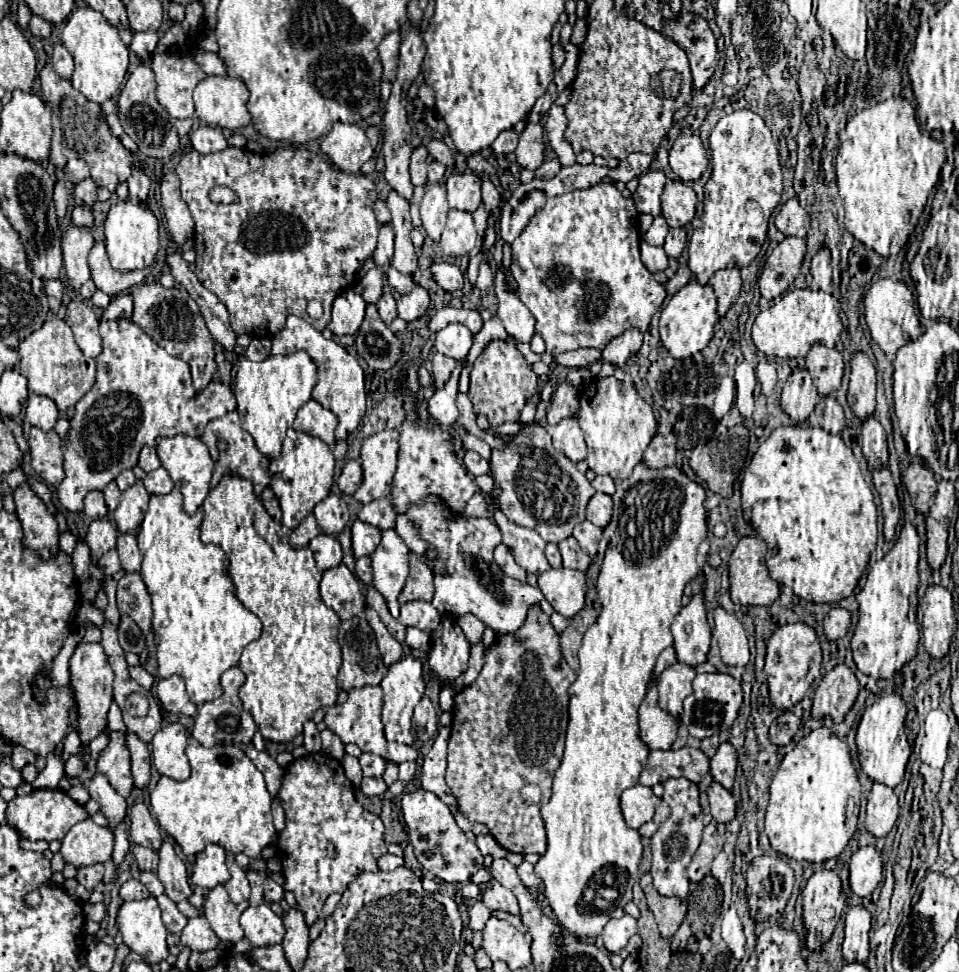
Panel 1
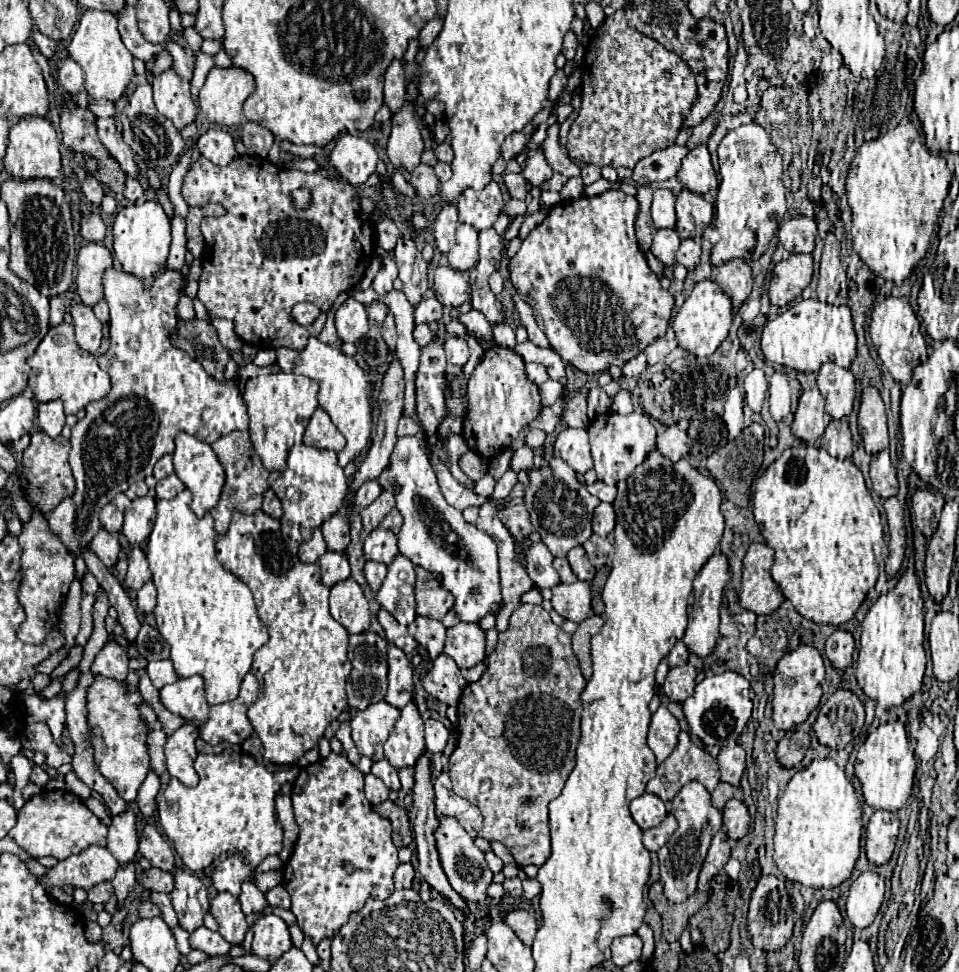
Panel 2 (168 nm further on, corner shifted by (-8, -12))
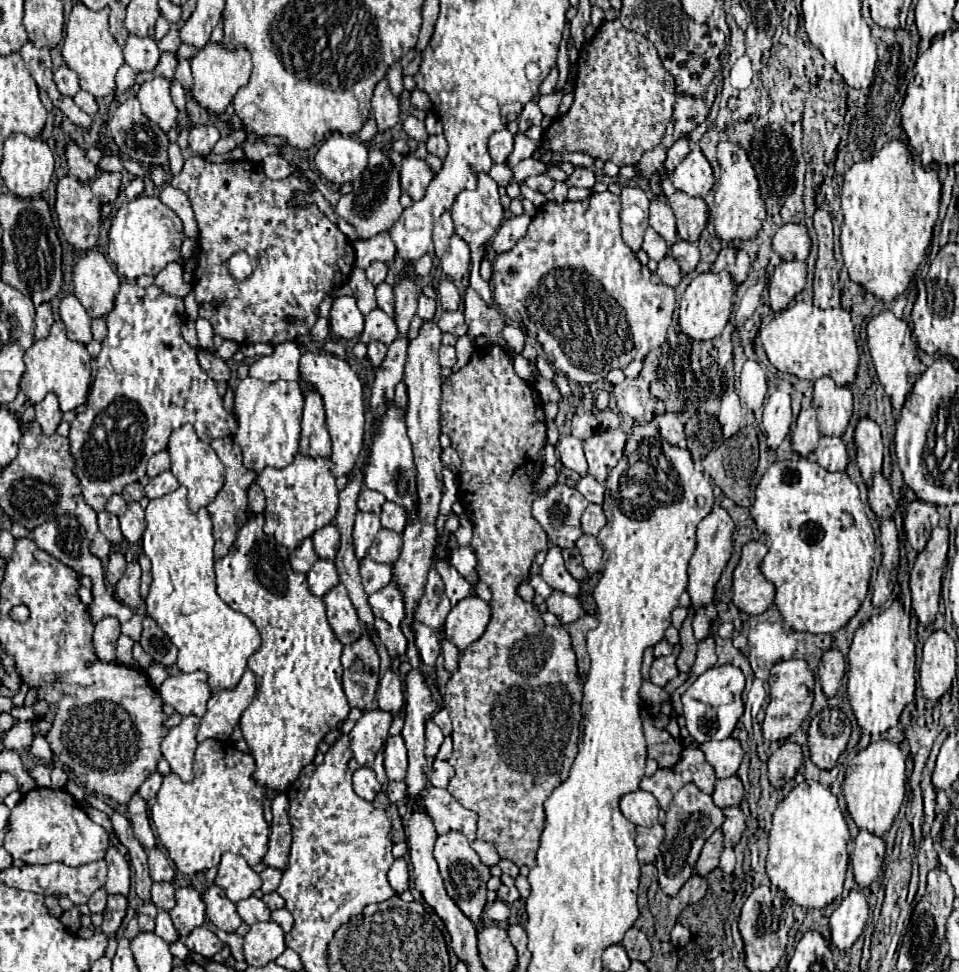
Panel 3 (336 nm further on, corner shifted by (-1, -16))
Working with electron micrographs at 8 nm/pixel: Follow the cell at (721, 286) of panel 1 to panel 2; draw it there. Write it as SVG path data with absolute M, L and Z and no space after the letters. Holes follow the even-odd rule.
M732 260L728 264L724 264L718 270L718 278L716 284L726 292L726 296L732 300L732 310L734 314L738 312L740 304L748 298L748 294L752 292L752 272L750 272L750 264L746 264L746 260Z

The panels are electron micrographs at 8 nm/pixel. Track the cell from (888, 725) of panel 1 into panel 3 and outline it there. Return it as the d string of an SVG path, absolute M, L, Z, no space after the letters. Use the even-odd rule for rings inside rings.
M873 742L849 762L843 782L843 796L847 802L847 812L857 824L857 828L867 830L883 838L895 816L899 814L905 796L905 756L893 742Z

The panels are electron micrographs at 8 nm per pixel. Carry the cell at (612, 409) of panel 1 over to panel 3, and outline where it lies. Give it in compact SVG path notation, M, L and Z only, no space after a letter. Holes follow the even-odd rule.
M623 428L601 430L585 440L585 456L589 462L589 474L605 484L609 470L621 458L621 448L625 446L627 434Z

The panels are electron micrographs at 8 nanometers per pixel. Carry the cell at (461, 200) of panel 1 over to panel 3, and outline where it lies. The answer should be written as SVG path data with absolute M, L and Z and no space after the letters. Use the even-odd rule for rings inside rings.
M479 172L477 174L477 188L475 190L463 190L455 198L455 202L451 206L451 216L455 222L455 234L461 236L469 244L471 260L477 266L477 262L481 262L481 254L483 254L485 246L491 242L491 238L495 236L495 232L499 230L501 220L503 220L503 206L499 202L497 182L489 174Z

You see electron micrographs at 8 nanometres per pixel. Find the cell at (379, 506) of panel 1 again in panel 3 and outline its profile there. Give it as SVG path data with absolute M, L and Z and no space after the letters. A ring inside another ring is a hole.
M385 502L383 512L381 512L381 526L383 528L389 528L389 530L401 534L405 528L405 520L407 520L407 512L403 506L399 506L395 502Z

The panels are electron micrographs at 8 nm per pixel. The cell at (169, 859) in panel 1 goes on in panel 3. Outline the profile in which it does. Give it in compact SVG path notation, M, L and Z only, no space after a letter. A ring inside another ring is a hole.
M191 886L179 888L175 896L177 896L177 906L169 914L179 936L187 938L195 928L205 924L205 904Z

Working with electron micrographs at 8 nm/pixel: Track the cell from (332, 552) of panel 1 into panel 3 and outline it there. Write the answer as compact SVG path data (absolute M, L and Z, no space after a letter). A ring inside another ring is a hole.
M317 560L307 574L307 584L315 596L319 598L325 596L333 586L339 584L339 574L335 564L331 560Z

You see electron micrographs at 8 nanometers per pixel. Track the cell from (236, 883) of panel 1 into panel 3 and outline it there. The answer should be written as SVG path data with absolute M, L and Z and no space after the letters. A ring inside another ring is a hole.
M249 896L241 902L237 902L237 912L243 918L243 922L249 926L255 922L267 922L271 916L271 910L257 896Z

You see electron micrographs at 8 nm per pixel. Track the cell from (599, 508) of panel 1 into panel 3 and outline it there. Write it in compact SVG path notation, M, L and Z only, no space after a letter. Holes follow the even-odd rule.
M589 504L581 516L581 528L585 534L591 534L591 536L597 536L597 532L605 526L605 522L607 520L599 504Z

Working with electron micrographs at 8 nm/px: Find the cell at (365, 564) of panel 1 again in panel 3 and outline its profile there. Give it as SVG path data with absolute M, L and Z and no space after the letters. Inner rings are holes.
M363 558L361 560L361 578L363 578L363 586L367 594L373 594L381 588L385 588L393 574L391 574L391 566L389 564L379 564L371 558Z

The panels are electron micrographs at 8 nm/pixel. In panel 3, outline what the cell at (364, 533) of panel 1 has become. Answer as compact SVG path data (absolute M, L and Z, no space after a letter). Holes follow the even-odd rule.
M381 528L369 548L369 558L385 564L393 564L401 552L401 536L393 530Z

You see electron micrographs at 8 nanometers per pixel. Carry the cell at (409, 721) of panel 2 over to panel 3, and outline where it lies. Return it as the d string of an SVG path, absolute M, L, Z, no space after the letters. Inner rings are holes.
M393 736L385 744L385 772L389 780L405 780L407 752L401 736Z

